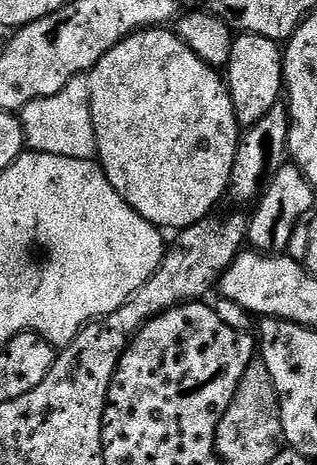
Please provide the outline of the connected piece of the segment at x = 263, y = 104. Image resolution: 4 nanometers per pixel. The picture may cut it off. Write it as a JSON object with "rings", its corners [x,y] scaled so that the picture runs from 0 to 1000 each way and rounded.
{"rings":[[[748,71],[735,80],[732,101],[726,103],[726,129],[713,144],[713,174],[726,215],[738,224],[738,249],[757,260],[760,273],[779,275],[814,267],[814,258],[826,258],[826,249],[839,249],[839,241],[852,241],[852,232],[886,226],[890,204],[899,200],[896,120],[886,92],[852,86],[839,77]]]}

